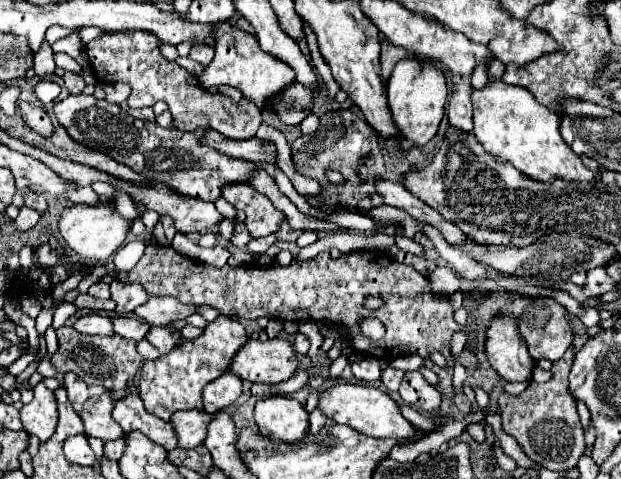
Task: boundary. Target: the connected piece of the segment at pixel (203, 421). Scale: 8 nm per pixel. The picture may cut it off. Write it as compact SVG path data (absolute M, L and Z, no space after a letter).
M183 410L173 414L171 424L175 426L181 448L197 448L203 444L207 426L213 420L213 414L205 410Z

